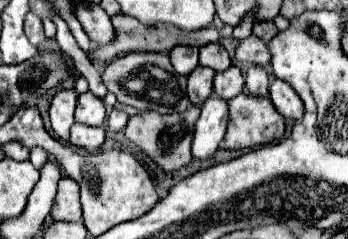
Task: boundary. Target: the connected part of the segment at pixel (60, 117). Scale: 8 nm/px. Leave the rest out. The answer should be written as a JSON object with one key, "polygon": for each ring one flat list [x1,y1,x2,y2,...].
{"polygon":[[62,89,54,95,50,105,50,121,52,129,60,139,68,139,70,125,74,123,74,107,76,107,78,93,74,89]]}

